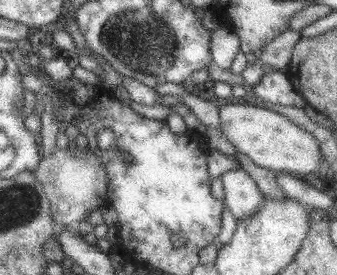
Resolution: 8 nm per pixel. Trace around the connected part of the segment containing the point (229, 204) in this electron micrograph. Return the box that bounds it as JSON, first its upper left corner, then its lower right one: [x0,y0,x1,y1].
[220,166,266,222]

